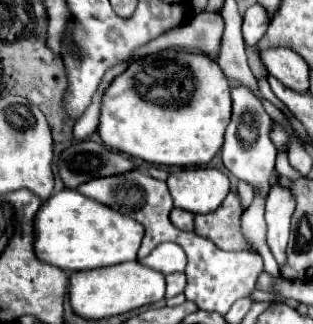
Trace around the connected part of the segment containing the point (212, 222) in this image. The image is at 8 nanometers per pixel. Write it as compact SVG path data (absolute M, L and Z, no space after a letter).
M235 189L225 197L219 209L207 215L195 215L195 233L211 239L225 251L255 251L255 247L241 233L243 207Z

